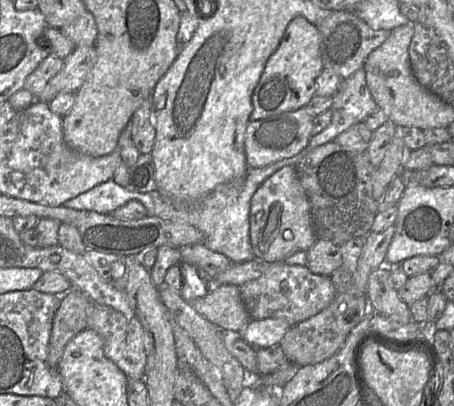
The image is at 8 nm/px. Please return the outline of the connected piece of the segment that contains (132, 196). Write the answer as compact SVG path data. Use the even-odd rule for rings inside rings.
M113 179L102 182L64 203L67 208L90 210L111 214L128 201L137 200L144 205L149 215L154 215L154 202L150 193L140 193L117 184Z

